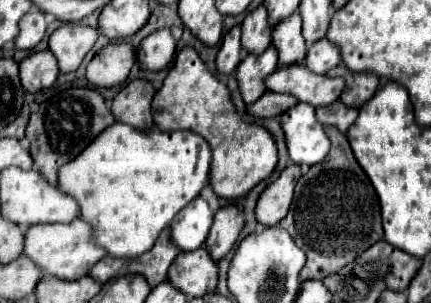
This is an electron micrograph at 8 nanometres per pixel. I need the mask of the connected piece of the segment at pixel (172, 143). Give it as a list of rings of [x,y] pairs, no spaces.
[[[114,123],[98,135],[72,163],[60,167],[58,187],[70,193],[80,205],[80,217],[94,227],[96,241],[108,251],[112,257],[140,257],[144,251],[150,251],[162,233],[176,217],[180,209],[184,209],[202,187],[208,183],[212,163],[212,149],[192,131],[140,131],[126,123]]]

